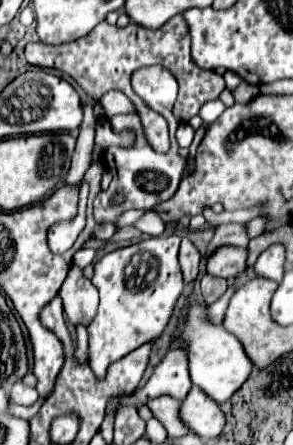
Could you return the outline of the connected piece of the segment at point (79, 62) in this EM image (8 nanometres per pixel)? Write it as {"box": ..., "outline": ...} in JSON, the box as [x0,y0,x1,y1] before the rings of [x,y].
{"box":[26,17,224,153],"outline":[[[172,17],[172,21],[168,21],[168,25],[162,25],[160,29],[152,31],[146,27],[140,27],[136,23],[130,23],[126,27],[118,27],[118,25],[110,25],[106,21],[102,21],[100,25],[96,25],[86,37],[80,37],[72,43],[64,43],[64,45],[44,45],[44,43],[28,43],[26,49],[26,61],[30,65],[38,65],[38,67],[48,67],[48,69],[56,69],[62,71],[66,75],[70,75],[84,91],[88,97],[92,97],[94,101],[100,101],[100,97],[104,93],[108,93],[110,89],[118,89],[124,95],[128,95],[132,99],[132,103],[138,109],[138,117],[142,119],[148,143],[160,151],[166,153],[170,149],[170,141],[168,141],[168,125],[166,119],[152,111],[130,87],[130,75],[134,69],[140,69],[144,65],[156,65],[160,63],[162,67],[166,67],[168,71],[174,73],[178,85],[180,85],[180,93],[174,105],[174,117],[180,123],[188,123],[194,115],[198,115],[200,107],[206,101],[218,99],[218,95],[224,91],[224,79],[222,75],[214,73],[214,71],[204,71],[200,69],[196,63],[192,63],[190,57],[190,31],[188,25],[184,21],[184,17]]]}

